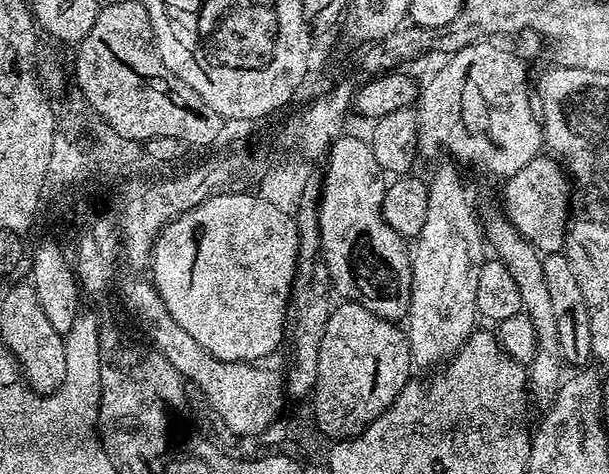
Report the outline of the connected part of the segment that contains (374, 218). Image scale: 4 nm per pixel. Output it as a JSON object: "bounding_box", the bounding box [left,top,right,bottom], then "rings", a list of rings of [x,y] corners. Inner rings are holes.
{"bounding_box":[319,134,412,321],"rings":[[[344,134],[330,145],[326,156],[327,172],[321,175],[321,194],[319,196],[319,236],[323,242],[321,258],[327,262],[329,277],[334,294],[340,300],[356,303],[382,319],[392,321],[406,320],[410,309],[412,252],[408,240],[398,235],[383,219],[384,180],[377,161],[371,152],[368,140],[354,134]]]}

